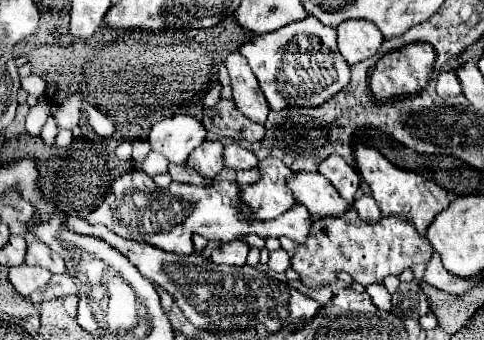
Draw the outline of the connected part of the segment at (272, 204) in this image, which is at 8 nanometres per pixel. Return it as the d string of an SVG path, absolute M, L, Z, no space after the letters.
M265 158L259 164L259 172L259 182L241 186L243 202L255 212L255 216L259 216L259 220L273 220L295 204L295 198L287 188L287 180L293 172L275 158Z

